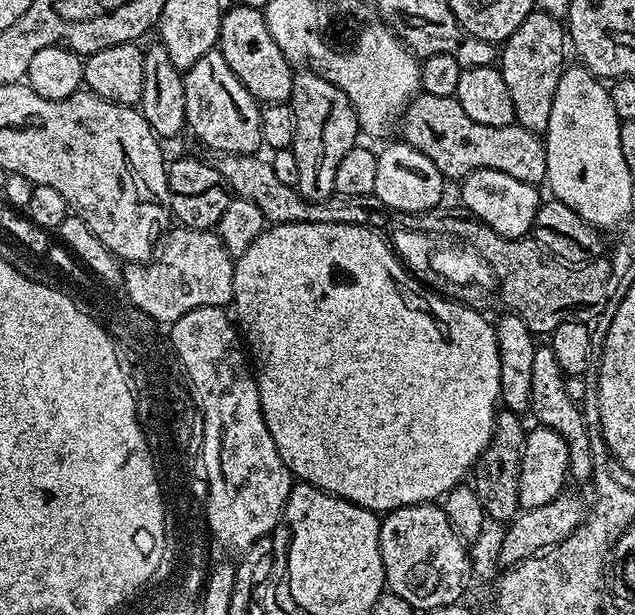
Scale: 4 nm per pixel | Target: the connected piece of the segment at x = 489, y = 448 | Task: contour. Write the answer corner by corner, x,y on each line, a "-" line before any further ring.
502,408
500,412
501,414
493,421
493,434
487,437
483,448
477,453
477,461
471,470
471,486
478,495
486,518
490,522
508,523
521,509
519,475
521,474
521,453
525,450
527,425
524,425
521,422
524,420
518,414
512,413
510,409

